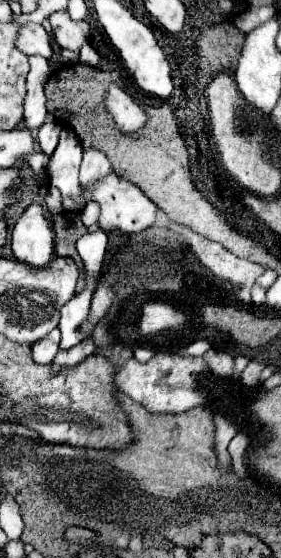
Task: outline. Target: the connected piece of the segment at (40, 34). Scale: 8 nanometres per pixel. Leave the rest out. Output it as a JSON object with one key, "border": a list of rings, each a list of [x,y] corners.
{"border":[[[26,23],[20,29],[16,47],[20,51],[24,51],[26,55],[42,55],[46,59],[50,59],[53,55],[50,43],[48,43],[48,33],[42,25],[38,23]]]}

